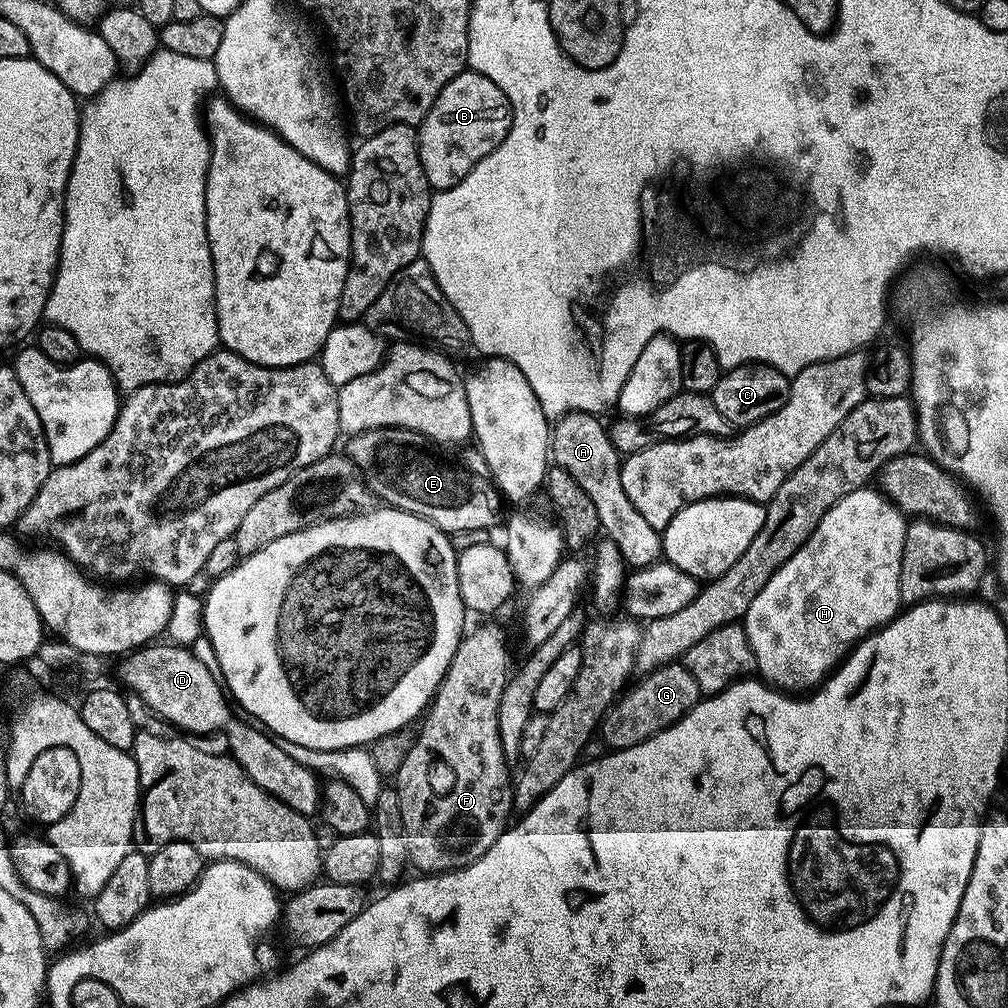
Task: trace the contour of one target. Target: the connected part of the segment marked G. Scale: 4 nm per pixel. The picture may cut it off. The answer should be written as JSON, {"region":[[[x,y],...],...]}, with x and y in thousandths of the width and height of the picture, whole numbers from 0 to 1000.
{"region":[[[675,657],[660,659],[658,663],[648,663],[635,674],[639,675],[633,676],[631,680],[628,678],[608,697],[593,723],[594,729],[599,729],[600,736],[604,738],[604,743],[624,742],[652,730],[659,722],[677,713],[696,690],[692,677],[688,677],[687,670]]]}

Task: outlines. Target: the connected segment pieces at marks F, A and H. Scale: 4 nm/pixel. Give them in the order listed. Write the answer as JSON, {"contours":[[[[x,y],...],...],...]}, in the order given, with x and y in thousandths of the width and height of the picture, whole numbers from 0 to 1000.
{"contours":[[[[476,619],[469,627],[468,624],[461,626],[427,701],[420,707],[421,719],[409,743],[402,748],[391,775],[397,797],[397,814],[405,836],[404,852],[408,860],[417,861],[413,863],[418,866],[450,865],[478,851],[505,816],[504,805],[510,802],[510,782],[506,777],[506,766],[504,770],[505,755],[495,732],[494,712],[495,696],[505,674],[504,647],[500,644],[500,631],[495,621]]],[[[563,409],[555,414],[546,425],[546,452],[551,463],[562,466],[577,486],[589,498],[589,506],[593,510],[593,518],[597,528],[606,537],[624,564],[639,563],[650,560],[657,552],[657,532],[647,521],[646,516],[637,514],[621,494],[621,486],[617,486],[615,473],[616,453],[607,439],[603,438],[600,422],[594,421],[592,414],[585,409]]],[[[865,482],[847,486],[814,514],[802,537],[752,585],[736,622],[749,666],[765,682],[790,688],[793,683],[813,680],[846,641],[891,610],[898,523],[897,509],[876,488]]]]}

